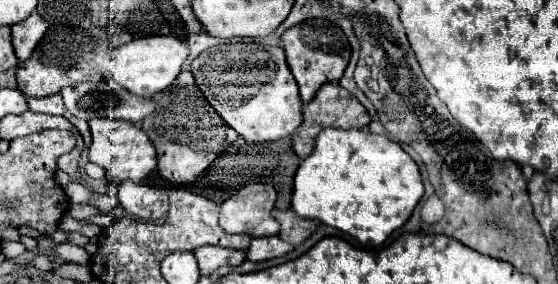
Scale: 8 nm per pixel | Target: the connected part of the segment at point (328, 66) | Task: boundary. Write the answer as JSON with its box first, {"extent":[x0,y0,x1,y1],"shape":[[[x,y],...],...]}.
{"extent":[281,20,351,104],"shape":[[[327,20],[301,22],[293,28],[289,28],[281,36],[281,42],[283,42],[289,70],[297,80],[303,104],[307,104],[323,84],[337,82],[343,76],[343,70],[351,56],[351,48],[349,48],[345,34],[339,32],[339,26],[335,26],[333,22],[327,22]]]}

